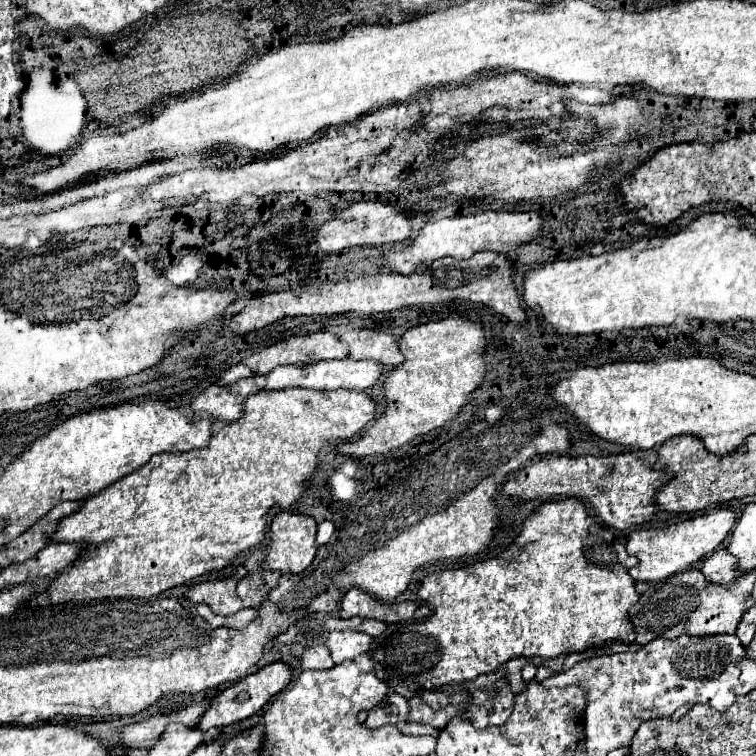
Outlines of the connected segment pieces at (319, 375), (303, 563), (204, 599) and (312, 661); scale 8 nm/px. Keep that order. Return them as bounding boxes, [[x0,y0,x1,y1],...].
[[258,359,382,393],[262,511,316,573],[188,577,244,615],[300,645,332,671]]

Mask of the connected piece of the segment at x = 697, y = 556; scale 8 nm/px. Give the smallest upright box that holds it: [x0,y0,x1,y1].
[626,509,736,583]

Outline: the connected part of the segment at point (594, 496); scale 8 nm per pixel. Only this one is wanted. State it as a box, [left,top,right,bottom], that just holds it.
[502,453,670,529]

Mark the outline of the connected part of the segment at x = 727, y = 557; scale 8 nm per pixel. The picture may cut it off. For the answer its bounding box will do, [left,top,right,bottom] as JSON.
[702,549,740,583]

